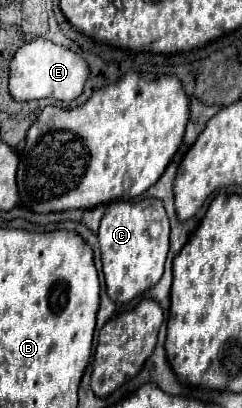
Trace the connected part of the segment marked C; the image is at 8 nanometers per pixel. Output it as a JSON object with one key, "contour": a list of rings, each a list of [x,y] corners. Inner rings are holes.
{"contour":[[[145,197],[141,201],[111,203],[101,219],[97,237],[101,247],[107,295],[113,303],[127,303],[157,285],[163,275],[169,251],[169,221],[161,199]]]}

